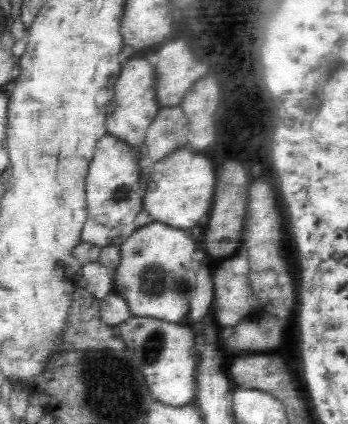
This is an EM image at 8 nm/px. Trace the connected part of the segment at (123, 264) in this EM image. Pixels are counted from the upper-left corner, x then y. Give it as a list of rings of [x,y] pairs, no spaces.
[[[151,222],[141,228],[136,228],[131,236],[124,238],[123,243],[119,246],[120,263],[113,270],[115,292],[122,296],[130,308],[130,313],[135,316],[152,316],[167,322],[179,322],[189,310],[193,288],[195,288],[195,276],[199,270],[199,262],[193,260],[193,256],[199,258],[197,244],[194,236],[189,236],[185,230],[171,228],[167,224]]]

